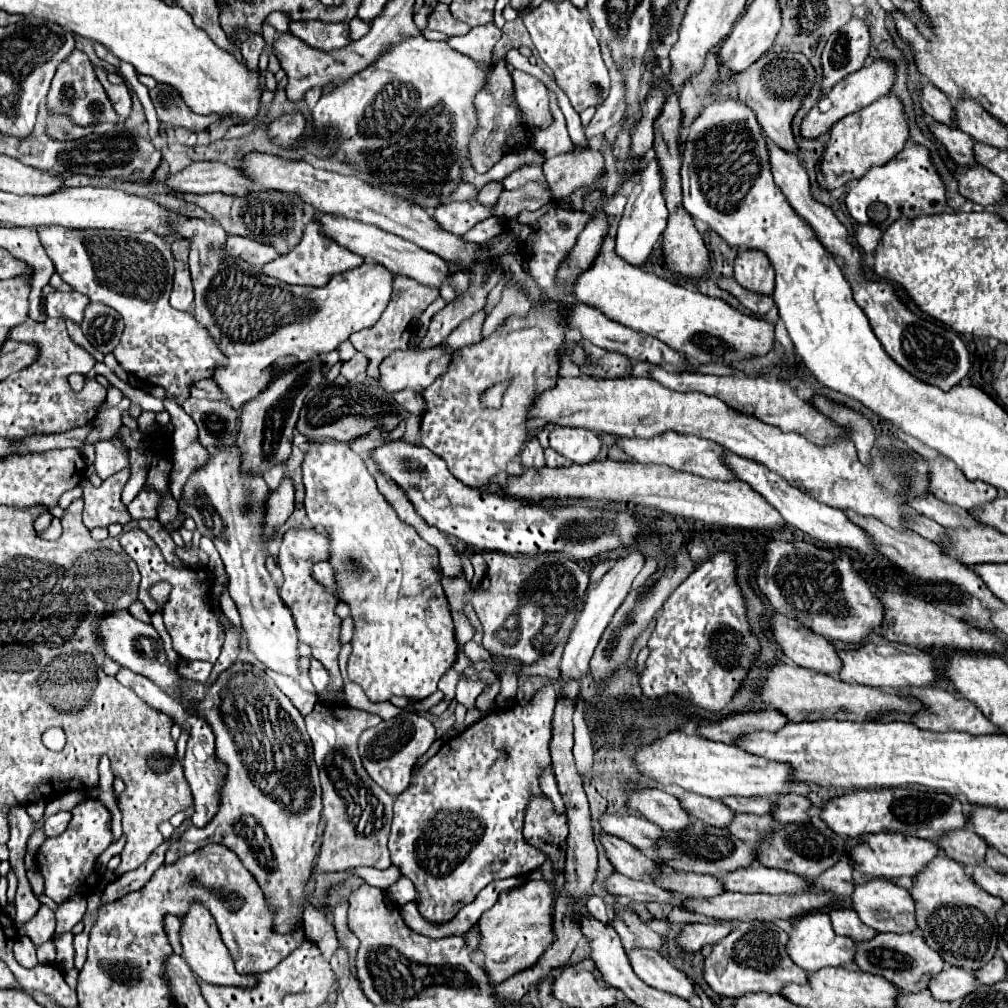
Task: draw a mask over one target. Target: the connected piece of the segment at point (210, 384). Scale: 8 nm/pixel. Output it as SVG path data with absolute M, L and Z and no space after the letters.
M201 380L197 386L191 386L191 396L195 398L209 398L209 400L225 400L223 392L219 392L219 386L213 380Z

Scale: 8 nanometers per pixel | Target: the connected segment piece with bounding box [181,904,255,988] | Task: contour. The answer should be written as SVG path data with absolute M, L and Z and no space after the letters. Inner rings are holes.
M193 904L189 914L185 918L181 918L181 944L183 944L183 956L185 962L191 966L191 970L195 972L195 976L199 976L203 982L207 984L217 984L217 986L243 986L243 988L251 988L255 986L255 976L249 974L239 974L235 970L235 964L231 960L231 954L227 950L227 946L221 940L221 934L215 926L215 920L211 918L211 914L207 912L205 906Z

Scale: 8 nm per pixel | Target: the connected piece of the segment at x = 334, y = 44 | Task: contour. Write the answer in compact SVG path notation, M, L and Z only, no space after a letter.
M301 20L301 22L291 22L289 30L291 34L307 42L311 48L325 50L325 52L345 48L349 44L349 26L343 22L327 24L315 20Z

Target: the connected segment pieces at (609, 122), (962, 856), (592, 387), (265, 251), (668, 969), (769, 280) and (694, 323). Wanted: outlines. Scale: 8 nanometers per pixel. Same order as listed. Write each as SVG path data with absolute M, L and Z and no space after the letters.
M611 70L611 90L607 100L597 108L591 124L585 128L585 136L605 134L607 128L619 124L627 116L627 102L623 98L623 78L619 78L617 70Z
M951 830L951 834L939 838L937 844L941 850L945 850L947 858L953 858L963 866L985 864L987 844L971 830Z
M559 378L557 386L543 392L531 406L531 418L545 418L557 426L579 426L623 438L653 438L667 430L695 434L713 440L739 456L755 458L755 462L787 478L791 486L797 486L831 508L849 508L863 516L875 516L895 530L907 530L901 520L901 504L907 504L907 500L903 500L899 492L905 488L913 494L929 492L927 462L899 438L879 436L871 450L873 466L867 468L859 462L851 440L847 442L841 438L831 446L815 446L801 434L785 434L775 430L775 426L759 422L759 418L751 418L751 414L731 410L725 402L719 402L719 398L711 398L703 392L675 392L653 378Z
M229 236L227 244L225 244L225 252L229 256L241 256L245 262L263 268L267 262L273 262L277 256L281 256L271 244L263 244L263 242L255 242L251 238L243 238L243 236Z
M633 948L627 952L633 972L647 984L657 990L675 994L679 998L689 1000L693 992L693 984L689 978L677 970L665 956L647 948Z
M741 250L735 258L735 280L753 292L771 294L775 284L775 270L761 250Z
M609 236L605 238L593 266L579 276L573 298L575 302L585 302L599 308L615 322L659 338L689 360L699 360L705 364L729 364L749 356L767 354L773 348L771 324L745 316L719 298L677 286L655 274L635 268L629 262L623 262L623 258L615 254L615 240Z

